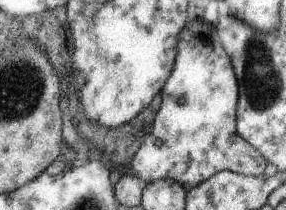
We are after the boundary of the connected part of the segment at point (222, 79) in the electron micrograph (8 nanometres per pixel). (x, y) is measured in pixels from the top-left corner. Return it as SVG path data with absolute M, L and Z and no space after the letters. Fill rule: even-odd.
M198 18L181 30L173 72L162 87L162 103L153 131L134 155L128 170L146 184L172 179L187 192L217 172L232 171L259 177L264 174L265 156L236 130L238 79L230 57L219 39L218 28Z

